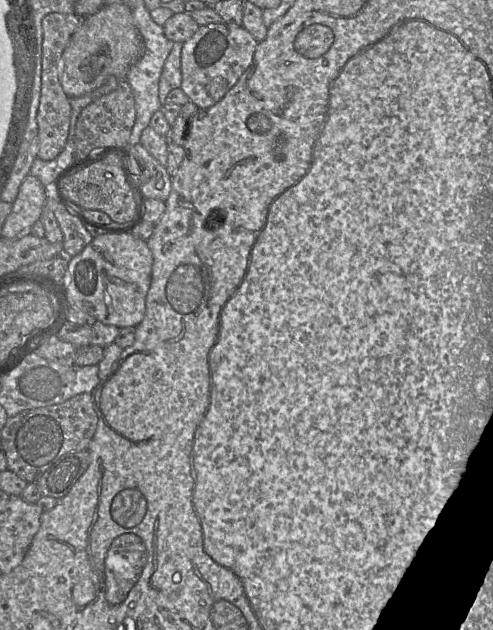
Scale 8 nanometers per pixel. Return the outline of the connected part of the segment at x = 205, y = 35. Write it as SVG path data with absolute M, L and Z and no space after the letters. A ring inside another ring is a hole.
M219 23L199 26L195 34L184 42L181 57L181 89L199 109L208 109L218 103L237 83L251 65L258 42L243 26Z

